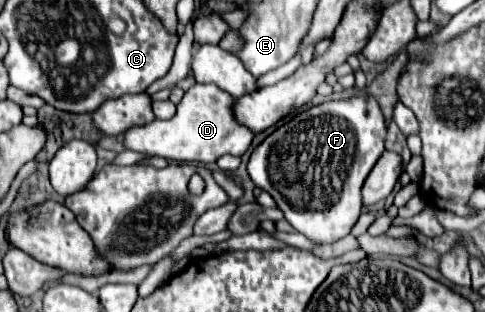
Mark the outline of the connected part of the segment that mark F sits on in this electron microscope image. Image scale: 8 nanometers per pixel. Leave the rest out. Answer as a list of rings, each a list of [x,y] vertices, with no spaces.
[[[361,92],[345,100],[327,100],[299,112],[295,118],[267,136],[251,154],[247,172],[255,186],[269,192],[283,210],[285,220],[303,236],[319,244],[333,244],[345,238],[361,214],[361,186],[375,162],[385,152],[385,116],[375,96]]]

